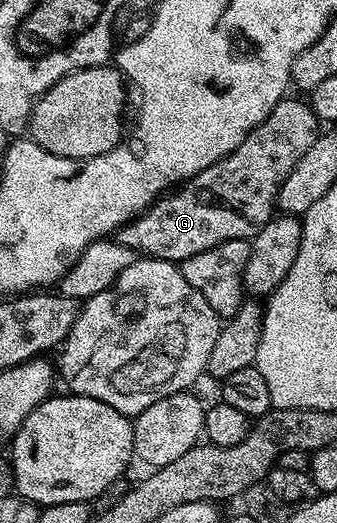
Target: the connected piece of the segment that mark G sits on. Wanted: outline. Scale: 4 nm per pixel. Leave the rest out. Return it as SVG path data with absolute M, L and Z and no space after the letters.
M292 98L280 100L271 114L267 114L267 118L259 122L259 126L255 126L255 130L251 130L251 134L247 134L247 138L243 138L243 142L239 142L239 146L231 150L231 154L158 196L150 208L117 229L116 242L145 258L180 262L191 258L191 254L203 254L203 250L211 250L211 246L219 246L223 242L252 241L253 236L263 230L265 223L273 219L278 207L277 195L280 187L299 158L307 153L317 139L317 127L318 118L306 101L304 104L303 101Z

